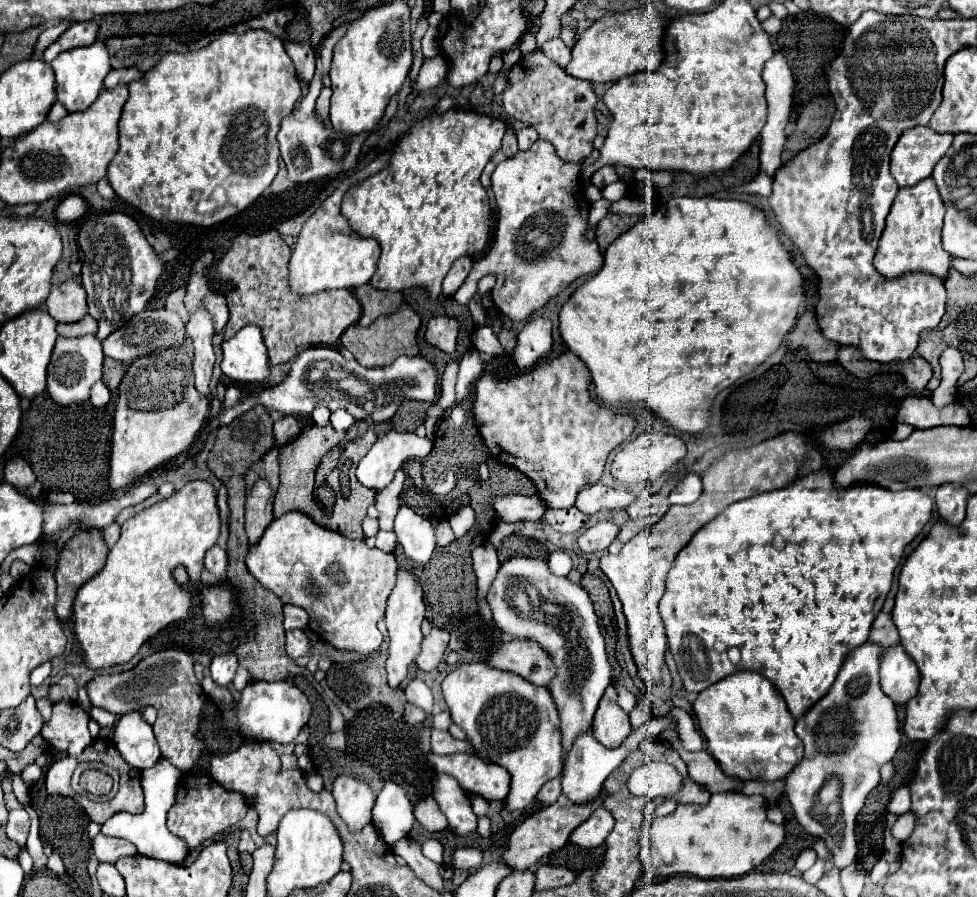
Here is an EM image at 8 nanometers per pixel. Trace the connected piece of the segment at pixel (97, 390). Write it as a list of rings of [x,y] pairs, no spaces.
[[[97,382],[93,388],[91,388],[91,404],[95,408],[103,408],[109,404],[109,398],[111,398],[111,392],[109,388],[103,384],[103,382]]]

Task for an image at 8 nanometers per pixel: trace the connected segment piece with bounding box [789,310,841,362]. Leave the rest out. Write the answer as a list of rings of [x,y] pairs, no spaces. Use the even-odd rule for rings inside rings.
[[[807,310],[801,316],[797,328],[789,334],[789,350],[795,350],[795,348],[807,348],[809,356],[817,362],[831,362],[837,358],[841,344],[827,340],[819,330],[815,314]]]

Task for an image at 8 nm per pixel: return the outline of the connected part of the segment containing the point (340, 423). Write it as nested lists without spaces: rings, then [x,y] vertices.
[[[337,410],[337,412],[331,414],[331,426],[333,426],[337,432],[345,432],[345,430],[349,430],[353,424],[355,424],[355,420],[353,420],[345,410]]]

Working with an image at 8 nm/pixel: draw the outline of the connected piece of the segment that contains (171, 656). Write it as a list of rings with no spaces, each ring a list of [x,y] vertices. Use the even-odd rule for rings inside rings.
[[[161,650],[143,658],[135,668],[117,674],[99,674],[87,684],[89,700],[113,714],[125,714],[153,706],[157,710],[157,722],[153,726],[161,756],[179,770],[187,772],[203,756],[205,742],[201,738],[201,714],[205,694],[193,672],[193,658],[183,650]]]

